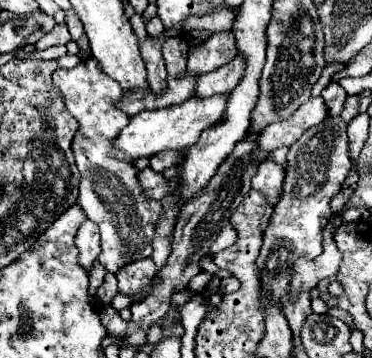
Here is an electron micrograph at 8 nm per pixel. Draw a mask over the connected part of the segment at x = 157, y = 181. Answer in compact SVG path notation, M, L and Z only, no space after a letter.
M150 167L140 171L140 185L148 193L148 197L152 197L156 201L160 201L168 193L168 179L162 173L152 171Z

